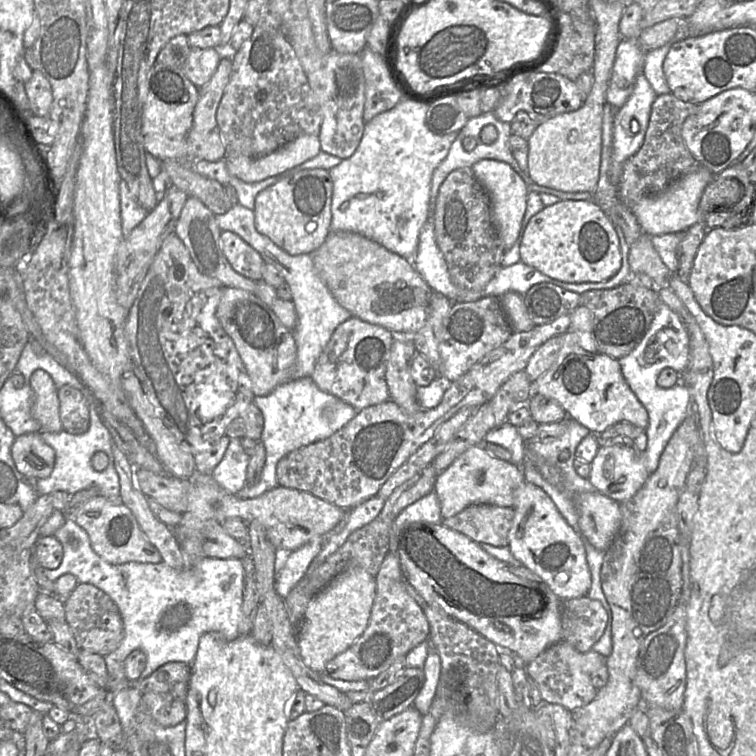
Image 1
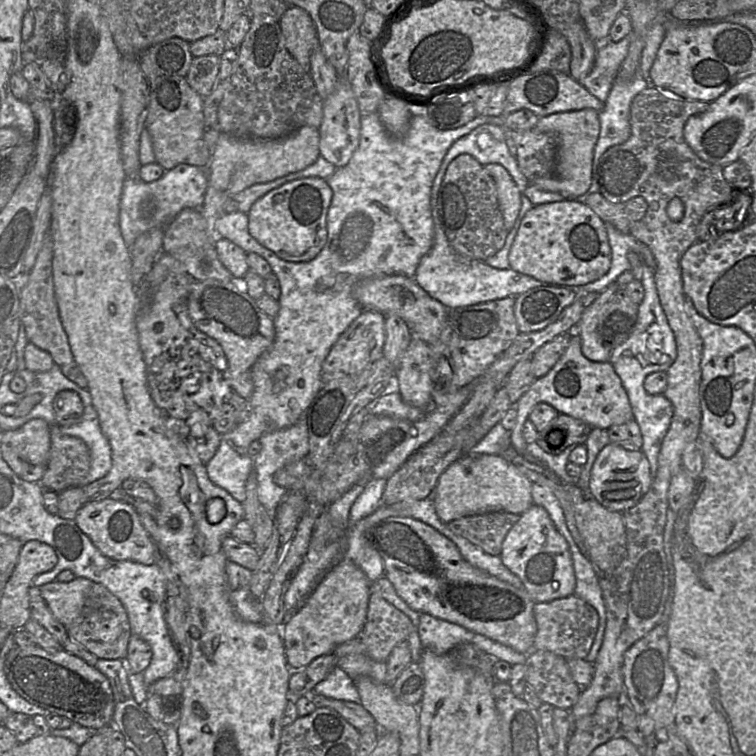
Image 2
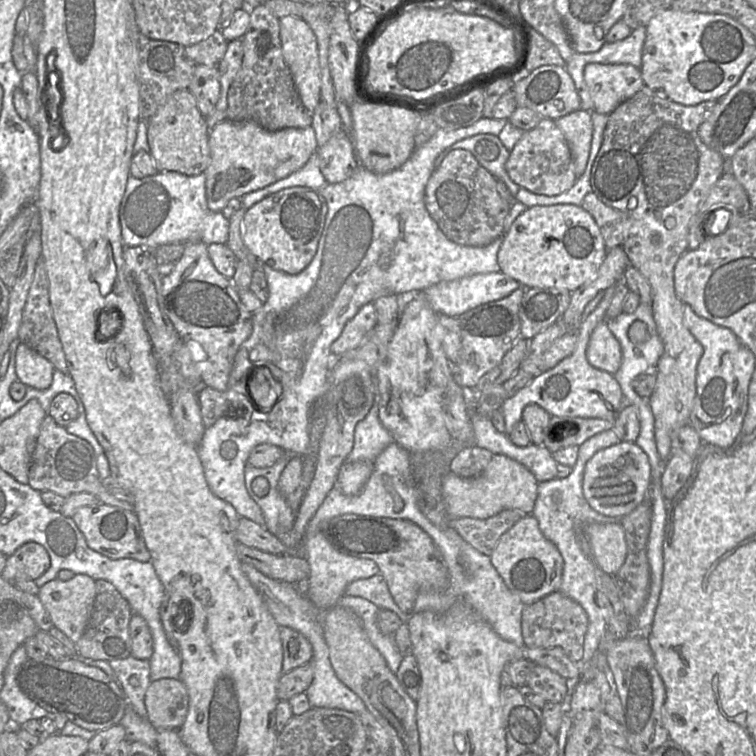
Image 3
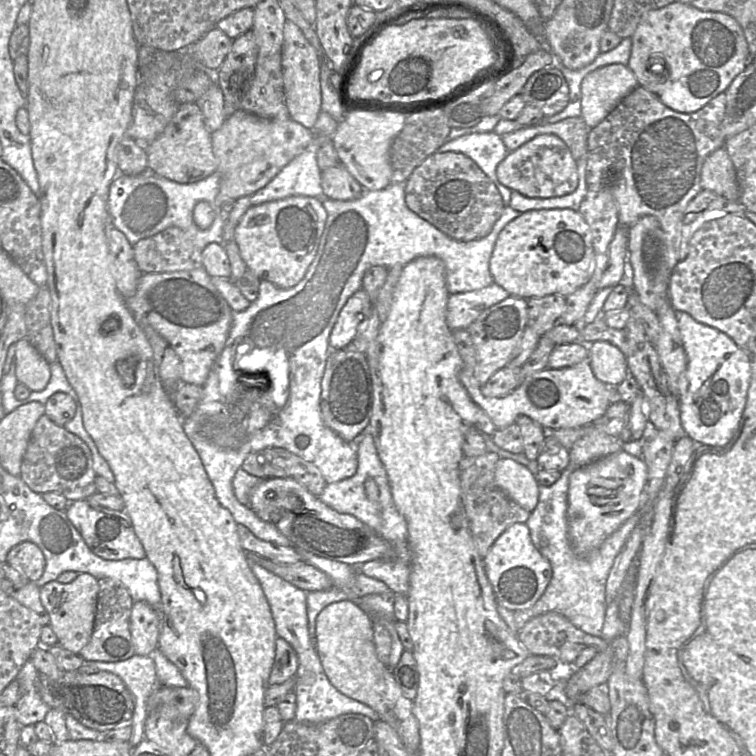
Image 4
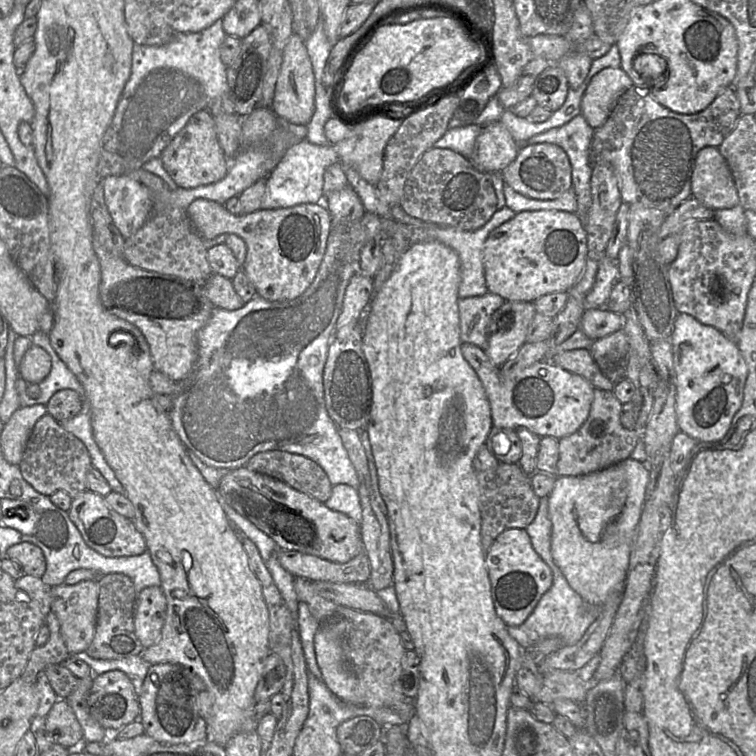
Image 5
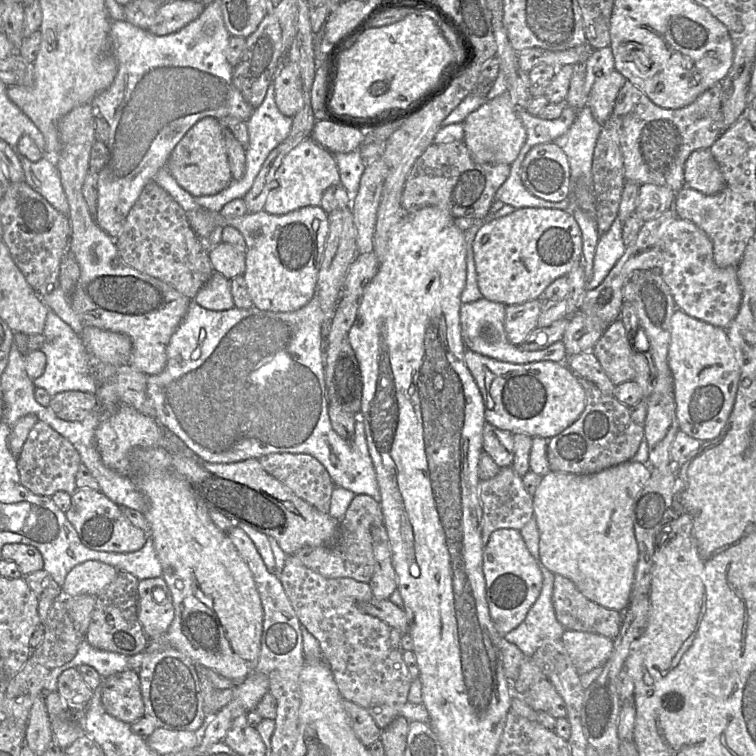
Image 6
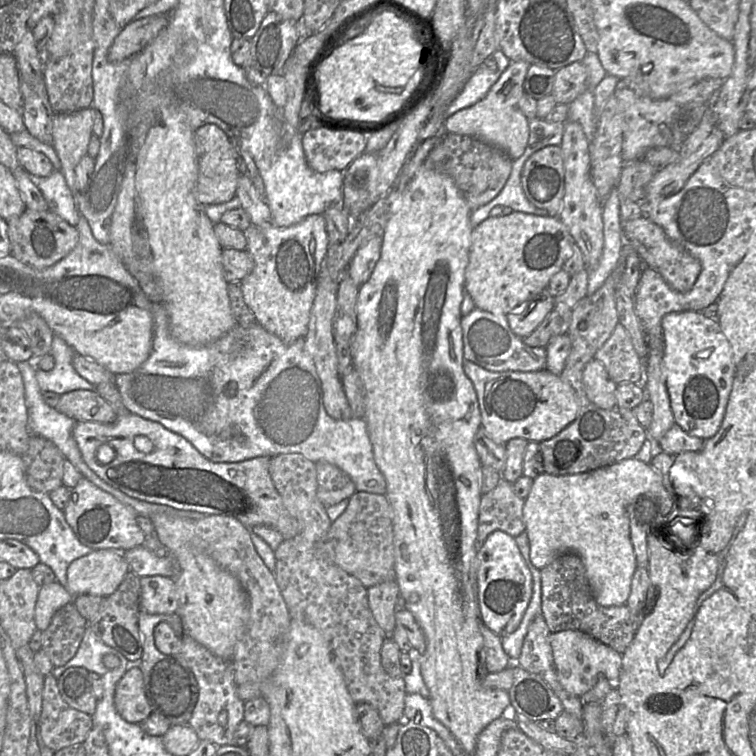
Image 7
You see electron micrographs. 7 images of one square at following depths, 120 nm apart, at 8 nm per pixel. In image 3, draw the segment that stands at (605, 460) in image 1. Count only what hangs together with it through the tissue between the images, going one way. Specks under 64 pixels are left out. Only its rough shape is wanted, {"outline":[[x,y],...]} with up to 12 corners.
{"outline":[[635,443],[601,449],[585,465],[583,495],[622,518],[642,503],[651,465]]}

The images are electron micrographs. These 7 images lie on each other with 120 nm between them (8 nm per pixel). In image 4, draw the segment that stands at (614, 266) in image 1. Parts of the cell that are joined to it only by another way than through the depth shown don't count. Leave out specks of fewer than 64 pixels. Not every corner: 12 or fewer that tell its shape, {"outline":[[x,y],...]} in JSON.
{"outline":[[570,208],[502,229],[493,282],[526,300],[567,297],[594,266]]}

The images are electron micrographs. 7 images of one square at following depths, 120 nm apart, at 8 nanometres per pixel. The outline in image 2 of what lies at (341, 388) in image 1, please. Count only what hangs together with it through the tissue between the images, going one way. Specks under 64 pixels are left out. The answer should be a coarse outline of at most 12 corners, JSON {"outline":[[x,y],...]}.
{"outline":[[364,310],[324,360],[323,385],[384,356],[385,315]]}

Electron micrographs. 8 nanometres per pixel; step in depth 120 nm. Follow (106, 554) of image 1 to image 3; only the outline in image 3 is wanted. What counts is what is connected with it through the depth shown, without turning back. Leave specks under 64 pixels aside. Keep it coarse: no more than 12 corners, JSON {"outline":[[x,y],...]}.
{"outline":[[98,503],[71,519],[90,549],[151,560],[134,511]]}

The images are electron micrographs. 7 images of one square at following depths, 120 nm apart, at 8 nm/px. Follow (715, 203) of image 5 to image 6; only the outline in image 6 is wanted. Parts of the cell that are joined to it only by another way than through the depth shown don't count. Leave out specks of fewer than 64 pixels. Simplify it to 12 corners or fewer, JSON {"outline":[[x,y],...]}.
{"outline":[[710,149],[693,151],[685,186],[706,195],[727,184]]}

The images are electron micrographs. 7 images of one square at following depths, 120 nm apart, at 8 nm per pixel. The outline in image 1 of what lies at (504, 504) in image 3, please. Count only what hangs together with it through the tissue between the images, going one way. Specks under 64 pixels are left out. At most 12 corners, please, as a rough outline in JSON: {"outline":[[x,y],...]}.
{"outline":[[475,445],[436,479],[441,516],[514,505],[522,467]]}

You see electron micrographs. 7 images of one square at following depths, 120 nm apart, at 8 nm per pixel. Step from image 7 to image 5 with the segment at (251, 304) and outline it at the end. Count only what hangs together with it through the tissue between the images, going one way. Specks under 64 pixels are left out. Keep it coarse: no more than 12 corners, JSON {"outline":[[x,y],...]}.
{"outline":[[197,199],[203,240],[243,239],[257,295],[310,286],[332,227],[317,203],[233,215]]}

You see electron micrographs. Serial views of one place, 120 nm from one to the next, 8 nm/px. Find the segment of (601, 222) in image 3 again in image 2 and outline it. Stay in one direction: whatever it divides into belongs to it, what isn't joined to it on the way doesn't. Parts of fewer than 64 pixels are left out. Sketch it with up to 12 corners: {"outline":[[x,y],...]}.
{"outline":[[600,193],[585,203],[624,234],[642,219],[647,202],[635,197],[614,205]]}

